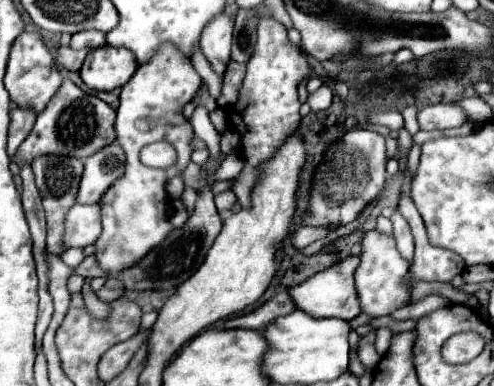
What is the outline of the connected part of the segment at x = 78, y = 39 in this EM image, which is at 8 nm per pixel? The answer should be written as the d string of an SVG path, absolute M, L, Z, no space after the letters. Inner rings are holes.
M94 29L72 35L72 43L70 43L72 49L82 49L82 47L94 49L94 47L102 47L102 45L106 45L106 35L102 31L94 31Z

